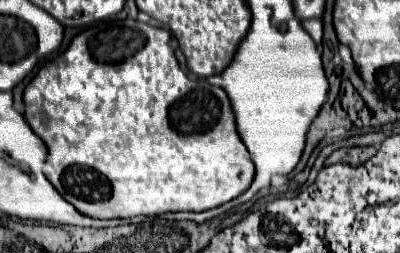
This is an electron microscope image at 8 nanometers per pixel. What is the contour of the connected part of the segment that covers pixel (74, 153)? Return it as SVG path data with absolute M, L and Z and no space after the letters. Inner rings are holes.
M107 20L101 24L95 24L87 30L83 30L79 36L75 36L65 52L61 52L57 58L43 64L37 74L31 78L31 82L25 86L23 102L25 102L25 120L31 126L31 130L45 142L47 146L47 160L43 166L43 172L47 180L53 184L53 188L69 202L73 204L81 214L91 218L129 218L129 216L155 216L165 212L179 212L179 210L209 210L217 208L233 198L237 198L241 192L247 190L255 176L255 166L251 162L251 156L245 148L245 144L239 140L237 128L235 128L235 116L231 112L231 104L227 100L227 94L219 86L211 86L209 82L201 80L189 80L185 72L179 68L173 48L169 46L171 34L163 28L155 28L149 24L143 24L139 20Z

